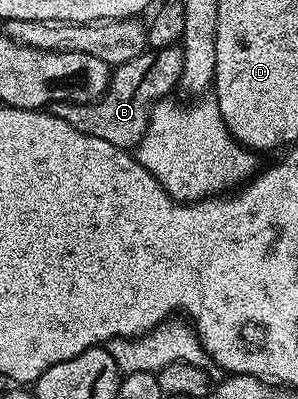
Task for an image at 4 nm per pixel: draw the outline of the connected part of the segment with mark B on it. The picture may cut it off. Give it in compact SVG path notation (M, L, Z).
M181 46L147 49L132 61L119 63L113 68L110 87L95 103L60 101L51 103L48 110L60 117L60 121L68 121L68 125L80 129L80 133L88 133L88 137L100 137L100 141L108 141L108 145L134 149L148 129L154 104L161 103L173 87L181 84L183 69Z

